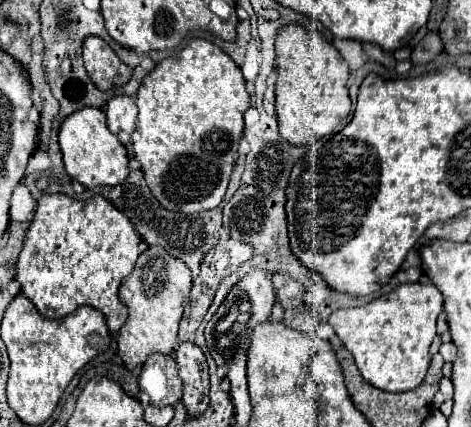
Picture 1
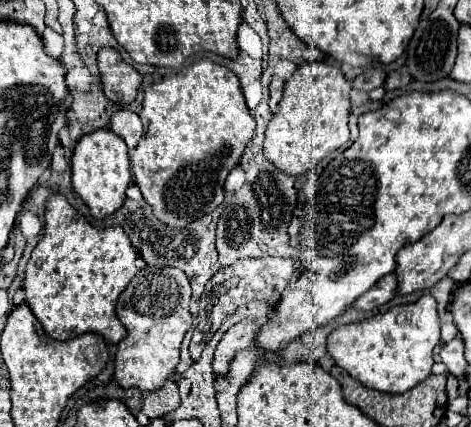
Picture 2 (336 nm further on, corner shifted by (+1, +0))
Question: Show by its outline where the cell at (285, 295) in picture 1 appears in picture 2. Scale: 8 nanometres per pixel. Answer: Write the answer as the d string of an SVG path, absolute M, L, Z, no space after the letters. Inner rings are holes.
M245 318L225 332L223 340L219 342L219 346L215 350L215 358L213 358L215 376L223 376L229 370L229 364L235 358L235 354L253 344L257 330L259 330L259 324L251 318Z

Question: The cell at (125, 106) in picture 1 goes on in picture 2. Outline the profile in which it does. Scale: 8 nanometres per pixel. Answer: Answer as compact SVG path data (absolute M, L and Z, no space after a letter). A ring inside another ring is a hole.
M119 110L119 112L115 112L113 118L111 118L111 130L125 140L129 152L135 150L139 138L143 136L141 118L135 112L131 112L131 110Z

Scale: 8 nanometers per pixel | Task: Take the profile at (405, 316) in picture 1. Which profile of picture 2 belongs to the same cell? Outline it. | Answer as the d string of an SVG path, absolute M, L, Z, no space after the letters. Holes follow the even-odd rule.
M425 294L415 304L395 306L383 316L339 326L327 338L327 352L337 366L347 370L365 388L403 394L431 374L433 348L439 344L439 338L437 302Z

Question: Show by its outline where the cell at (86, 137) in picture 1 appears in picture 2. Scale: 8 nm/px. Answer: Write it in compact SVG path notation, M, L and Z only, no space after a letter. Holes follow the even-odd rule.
M95 130L93 134L85 134L75 146L71 168L73 168L73 190L89 206L93 218L103 220L123 206L127 198L125 190L131 184L131 162L123 138L119 138L111 130Z

